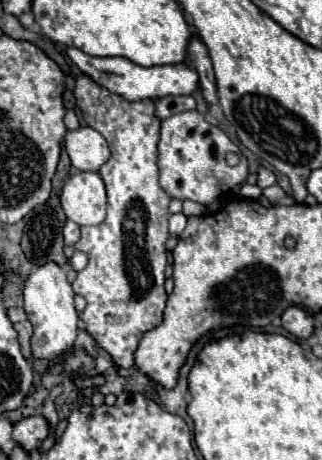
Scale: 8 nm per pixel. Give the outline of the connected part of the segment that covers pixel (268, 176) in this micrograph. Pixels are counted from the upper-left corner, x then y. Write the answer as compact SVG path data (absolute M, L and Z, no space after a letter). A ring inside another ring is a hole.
M259 167L259 179L257 179L257 185L259 185L261 189L265 189L265 187L271 187L271 185L275 185L275 183L277 183L275 173L273 173L271 169L267 169L267 167Z

